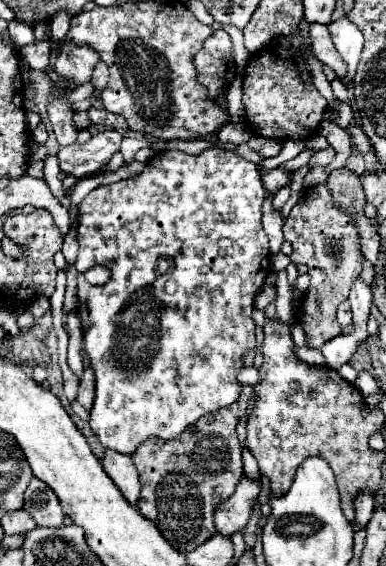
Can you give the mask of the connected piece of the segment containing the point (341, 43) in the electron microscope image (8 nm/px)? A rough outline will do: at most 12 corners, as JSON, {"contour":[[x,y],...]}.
{"contour":[[348,18],[332,22],[330,34],[348,66],[346,88],[352,86],[364,36]]}

